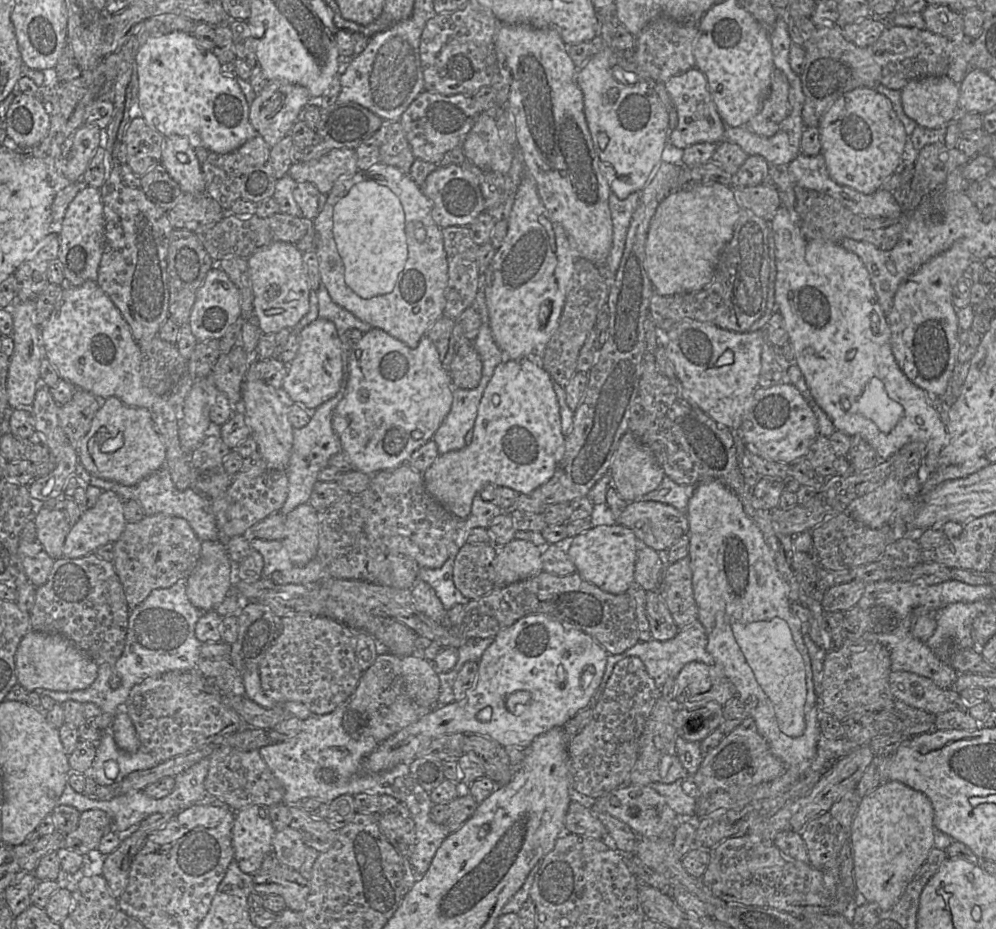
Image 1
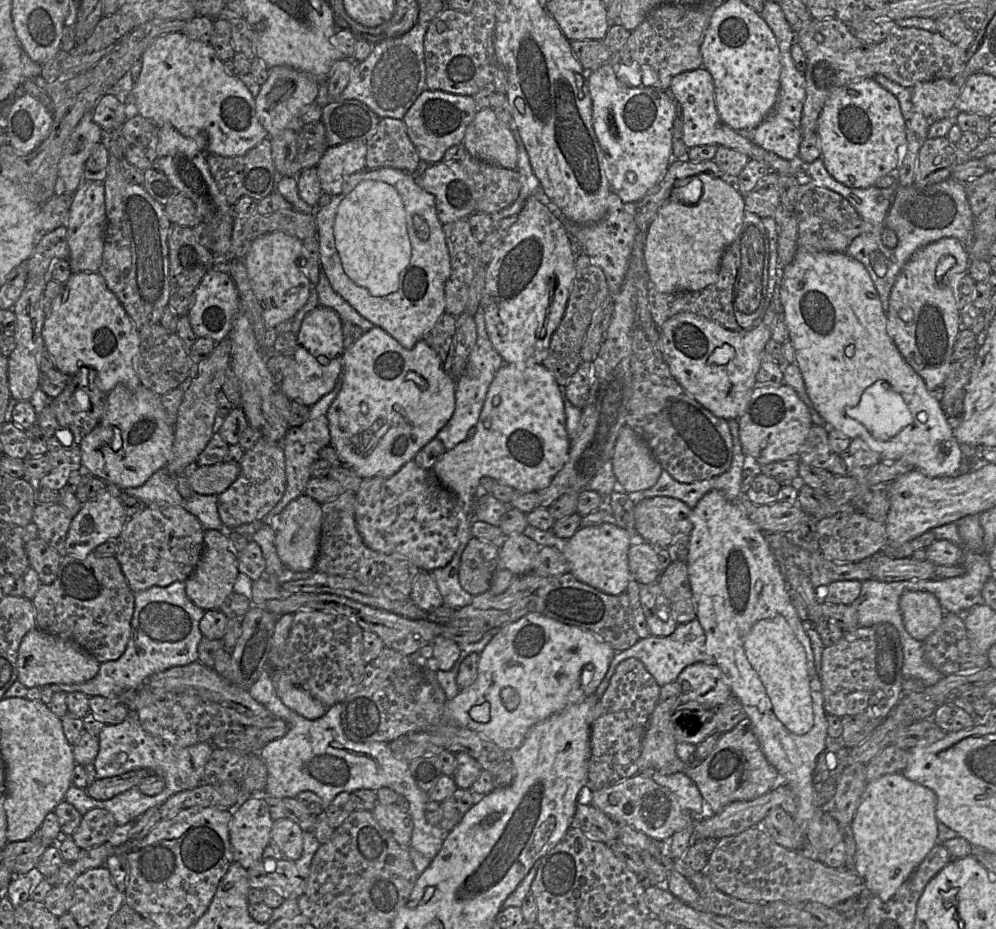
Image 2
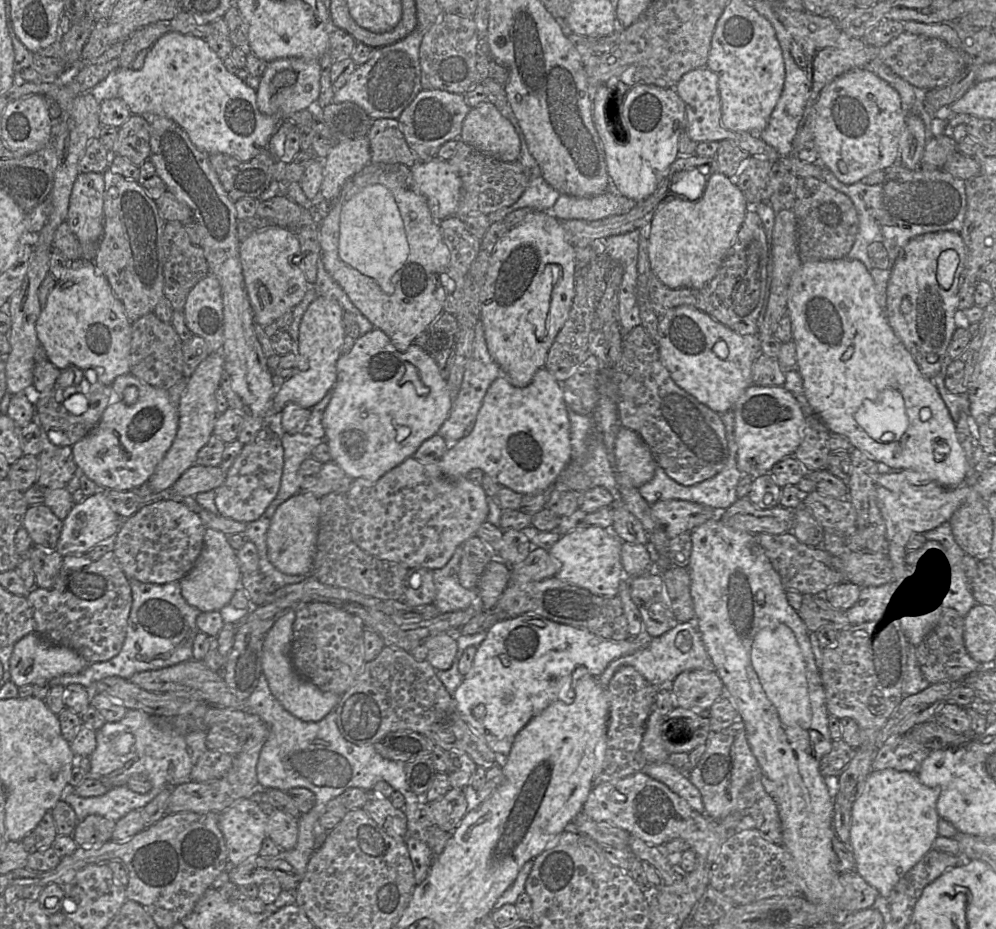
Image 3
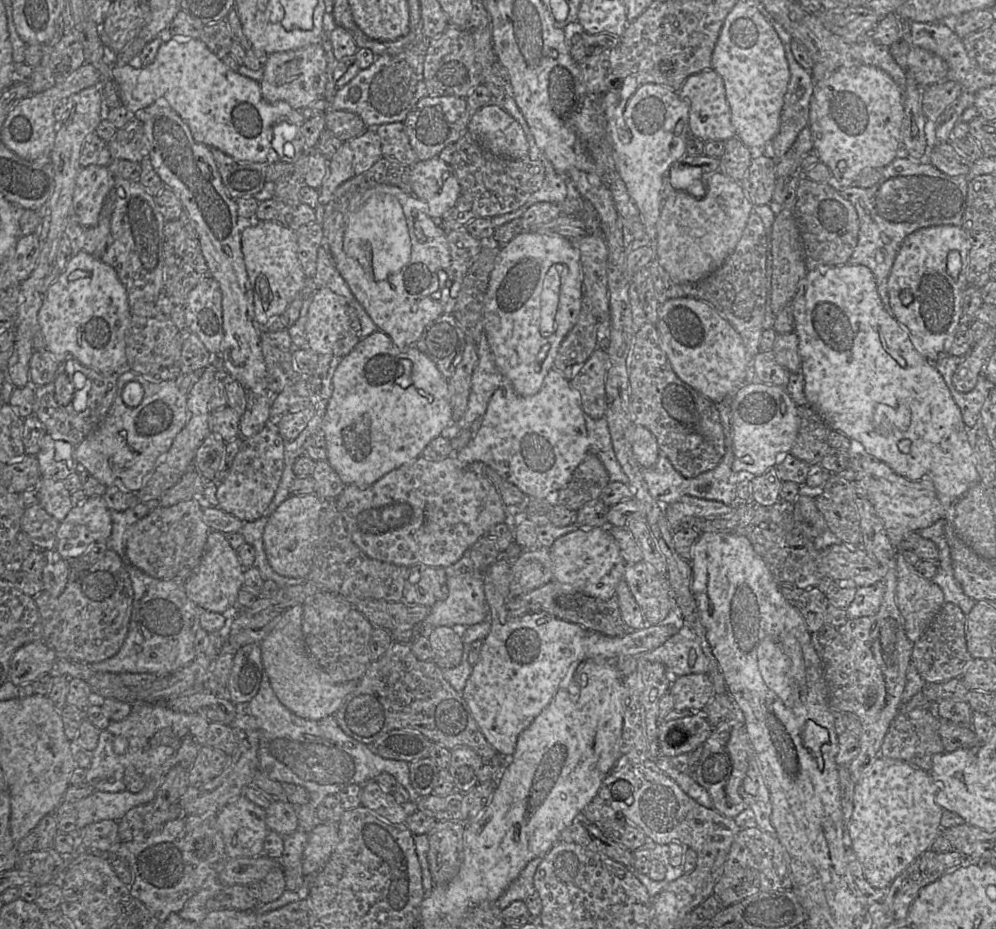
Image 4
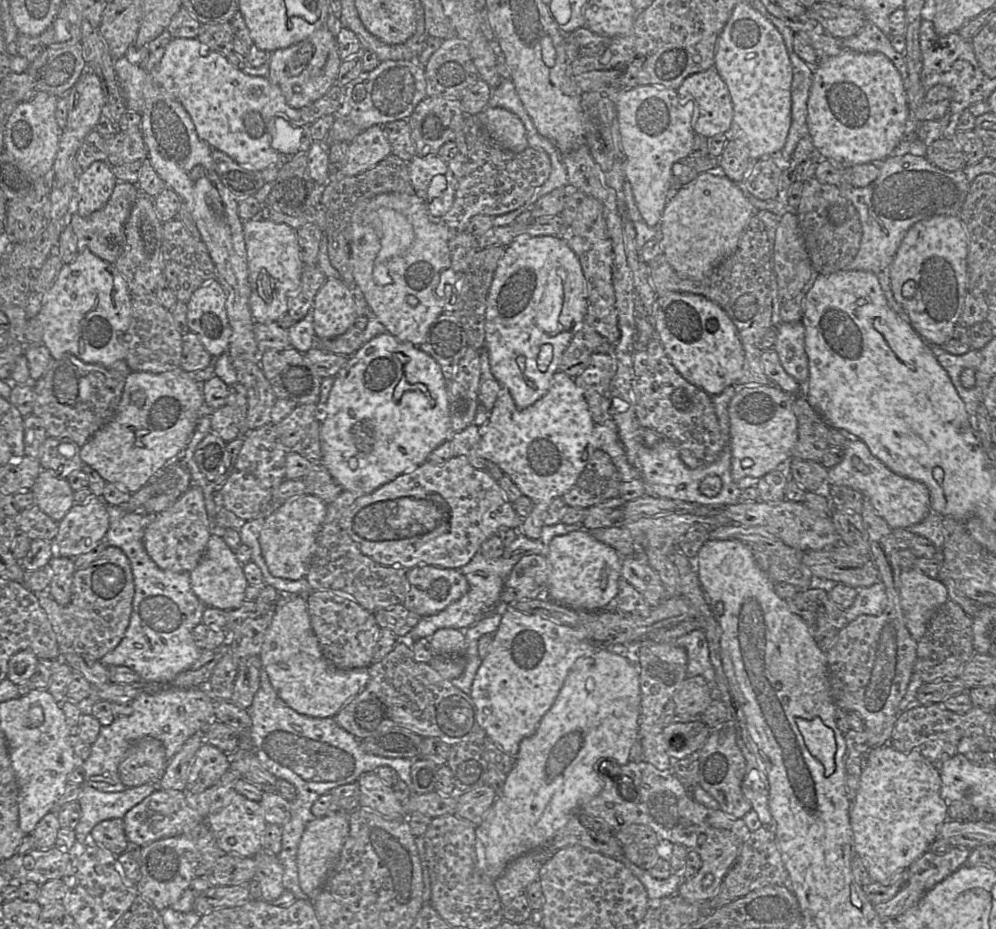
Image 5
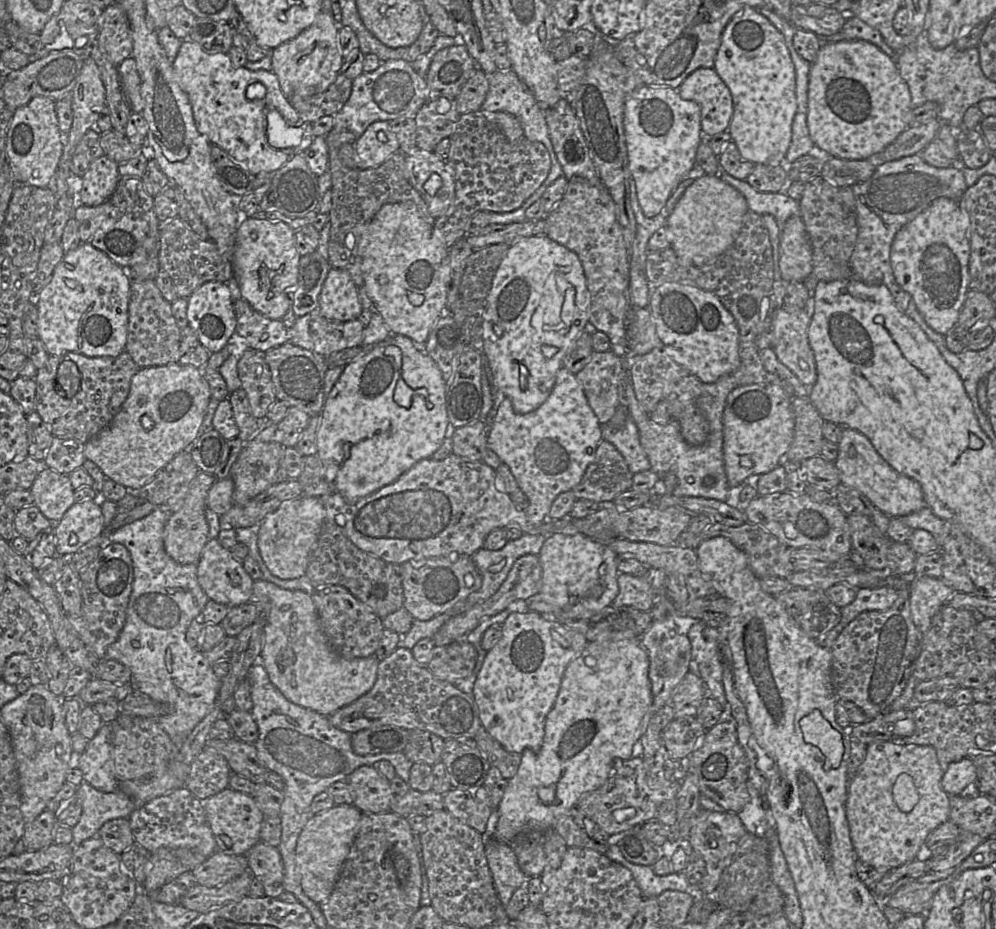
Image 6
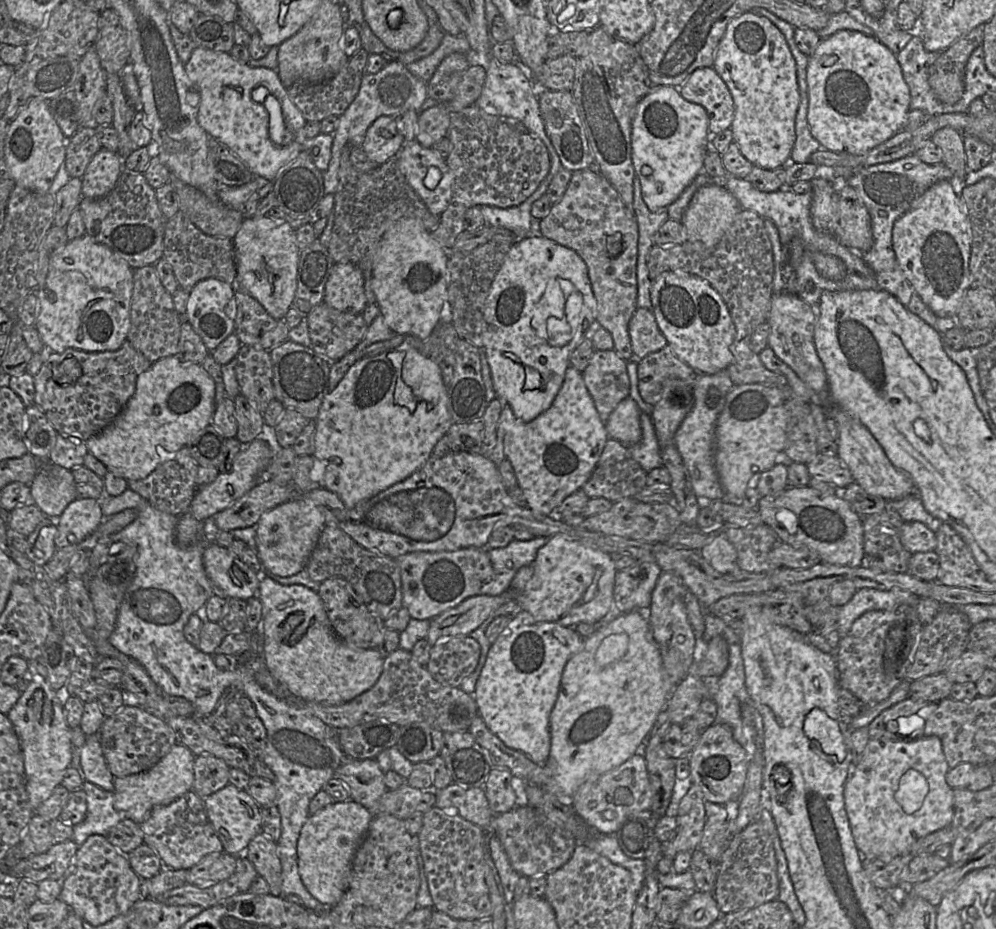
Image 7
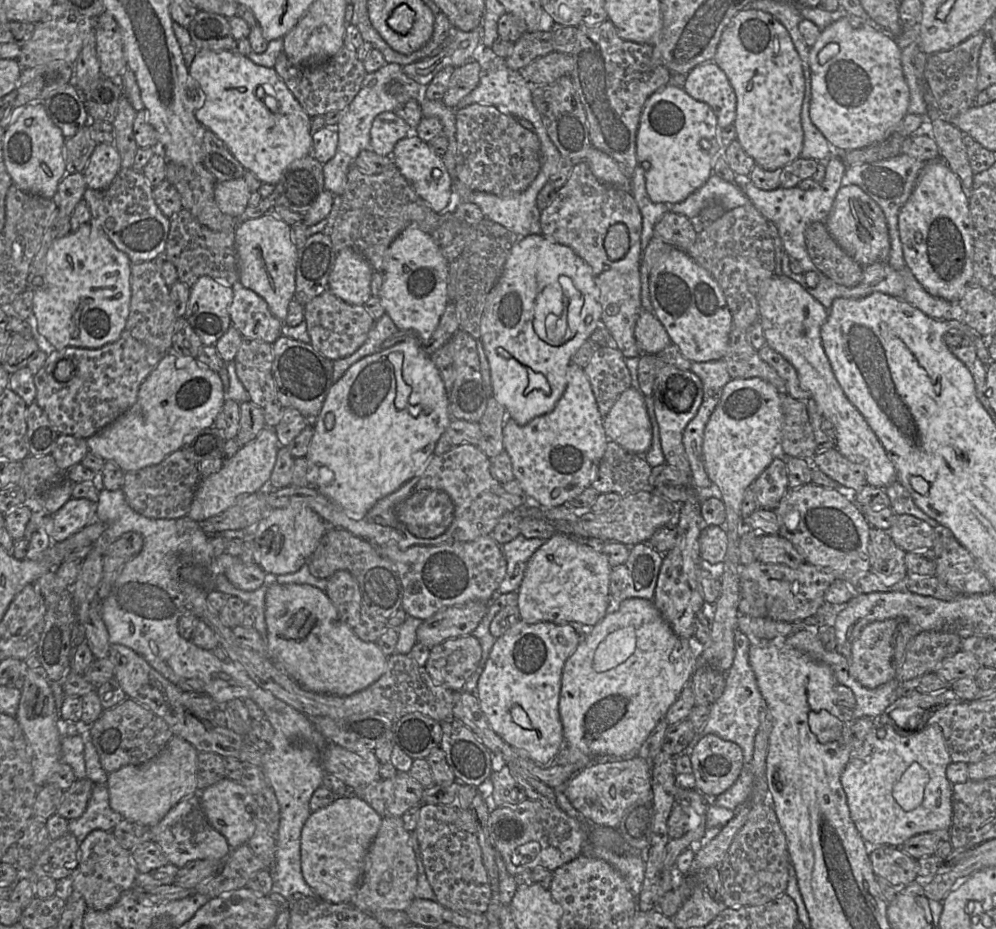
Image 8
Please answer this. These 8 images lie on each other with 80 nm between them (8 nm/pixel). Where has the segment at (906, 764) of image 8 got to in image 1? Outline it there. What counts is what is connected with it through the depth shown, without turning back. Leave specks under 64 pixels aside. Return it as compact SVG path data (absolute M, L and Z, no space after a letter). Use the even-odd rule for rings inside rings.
M887 780L881 783L875 789L873 789L866 796L861 798L851 825L851 836L850 836L850 843L853 851L853 873L855 880L855 891L857 892L861 900L863 900L864 902L875 902L884 910L891 909L896 904L896 902L904 892L906 886L912 880L912 878L919 870L919 868L923 865L923 863L926 861L931 849L934 847L933 819L934 819L934 810L929 798L922 792L914 790L898 781Z

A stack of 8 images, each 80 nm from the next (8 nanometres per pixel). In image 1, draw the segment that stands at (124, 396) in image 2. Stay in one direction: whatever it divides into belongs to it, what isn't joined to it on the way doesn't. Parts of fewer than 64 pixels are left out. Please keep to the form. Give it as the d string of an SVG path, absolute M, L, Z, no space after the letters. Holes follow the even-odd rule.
M117 397L102 400L90 430L77 449L78 460L94 476L132 486L166 467L166 448L156 431L150 412L145 408L128 407Z

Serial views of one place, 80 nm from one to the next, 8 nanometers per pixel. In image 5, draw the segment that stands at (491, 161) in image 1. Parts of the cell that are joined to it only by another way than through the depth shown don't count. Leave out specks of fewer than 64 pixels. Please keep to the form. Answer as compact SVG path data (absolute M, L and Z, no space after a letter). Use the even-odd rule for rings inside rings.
M488 106L476 117L489 136L502 148L520 153L528 147L525 127L511 111Z

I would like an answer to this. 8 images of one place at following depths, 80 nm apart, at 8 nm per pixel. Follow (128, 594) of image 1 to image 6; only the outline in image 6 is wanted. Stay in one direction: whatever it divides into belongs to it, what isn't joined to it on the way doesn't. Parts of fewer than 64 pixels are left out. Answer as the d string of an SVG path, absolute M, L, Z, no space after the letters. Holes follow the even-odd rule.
M199 472L192 481L188 494L183 502L170 512L164 529L164 548L166 553L180 564L198 563L202 551L209 540L206 500L208 491L216 480L214 475Z

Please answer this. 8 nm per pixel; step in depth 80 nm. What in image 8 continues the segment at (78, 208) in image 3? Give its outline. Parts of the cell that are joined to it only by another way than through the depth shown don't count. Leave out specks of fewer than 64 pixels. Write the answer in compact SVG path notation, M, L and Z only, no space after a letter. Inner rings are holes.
M114 143L97 144L83 175L87 188L106 189L121 169L121 158Z

